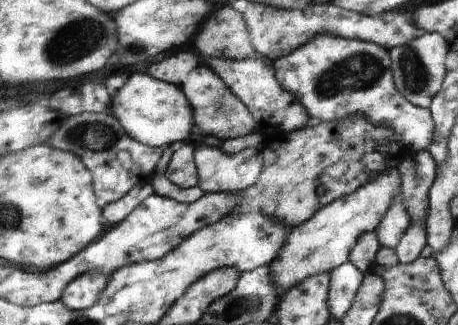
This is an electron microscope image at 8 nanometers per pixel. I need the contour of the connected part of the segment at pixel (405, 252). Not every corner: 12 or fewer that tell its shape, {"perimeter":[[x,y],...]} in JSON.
{"perimeter":[[411,221],[394,249],[399,263],[433,251],[426,241],[426,223]]}

